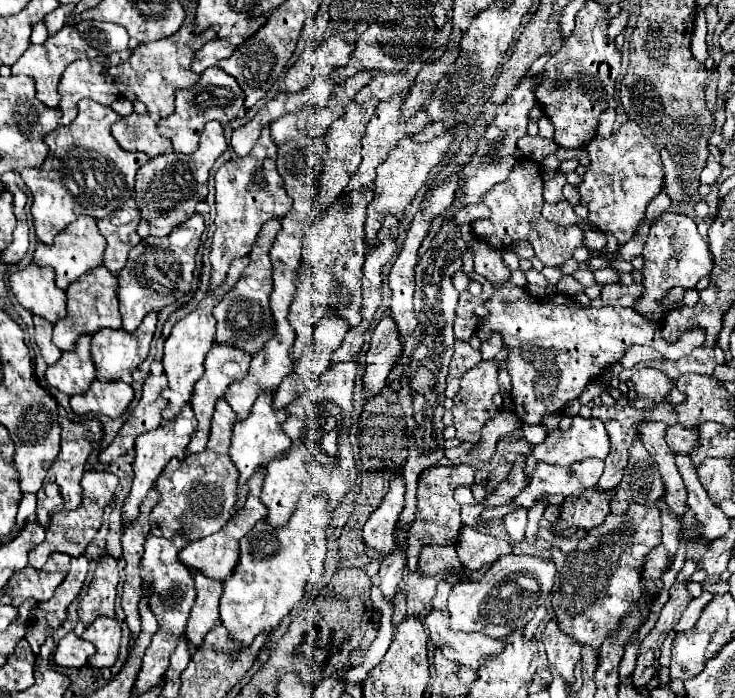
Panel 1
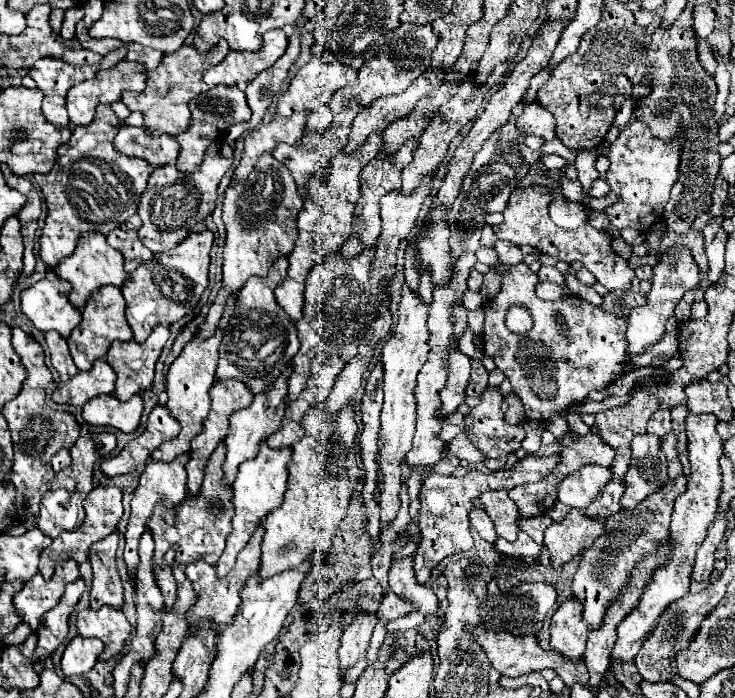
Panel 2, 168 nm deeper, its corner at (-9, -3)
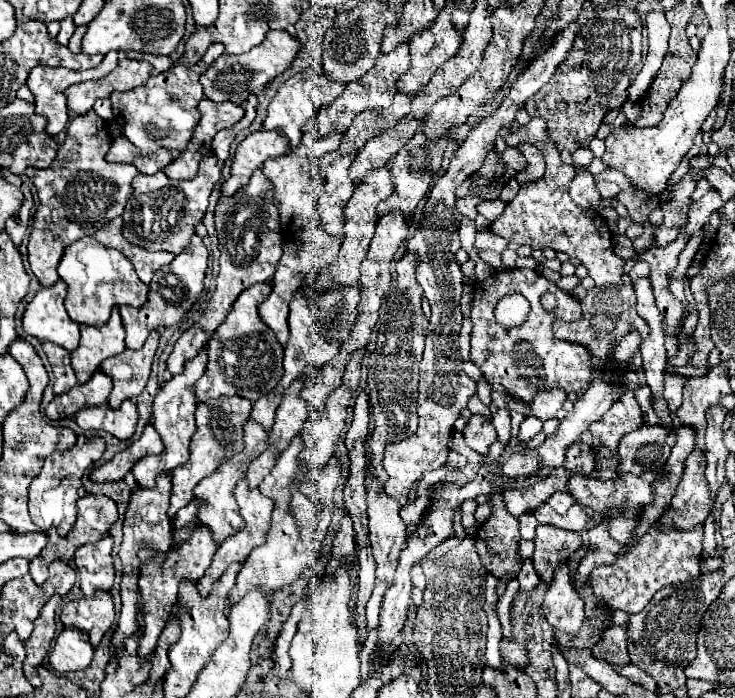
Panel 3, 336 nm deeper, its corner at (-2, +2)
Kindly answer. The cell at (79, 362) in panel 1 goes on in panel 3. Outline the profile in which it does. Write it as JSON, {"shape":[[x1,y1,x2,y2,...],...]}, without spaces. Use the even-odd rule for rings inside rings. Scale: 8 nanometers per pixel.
{"shape":[[96,372,86,384,74,386,70,392,62,394,58,402,62,404,62,416,48,416,50,420,70,418,82,408,88,406,102,406,108,402,108,396,112,392,112,380,104,372]]}

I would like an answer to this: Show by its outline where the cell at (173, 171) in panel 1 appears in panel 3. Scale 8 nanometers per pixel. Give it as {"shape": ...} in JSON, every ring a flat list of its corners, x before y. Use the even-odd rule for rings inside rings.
{"shape":[[208,154,206,160,202,160,198,176,192,182,170,180,166,178,164,172,156,172,154,176,138,174,132,180,132,188,134,188,132,198,124,206,122,236,130,244,150,252,180,254,190,244,196,224,204,218,208,208,208,196,218,180,220,180,220,168,216,164,214,154]]}

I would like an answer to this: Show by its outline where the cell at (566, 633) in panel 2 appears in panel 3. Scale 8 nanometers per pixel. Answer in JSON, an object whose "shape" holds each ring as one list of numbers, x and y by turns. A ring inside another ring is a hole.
{"shape":[[568,562,558,564,558,568,554,570,554,580,546,590,542,602,542,614,558,632,574,636,582,628,584,600,576,592]]}

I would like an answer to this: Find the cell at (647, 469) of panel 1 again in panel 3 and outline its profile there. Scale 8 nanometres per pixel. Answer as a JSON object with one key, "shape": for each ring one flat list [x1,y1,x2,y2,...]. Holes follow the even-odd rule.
{"shape":[[642,424,638,430,622,436,618,446,618,474,642,474,662,468,670,456,668,430,664,426]]}

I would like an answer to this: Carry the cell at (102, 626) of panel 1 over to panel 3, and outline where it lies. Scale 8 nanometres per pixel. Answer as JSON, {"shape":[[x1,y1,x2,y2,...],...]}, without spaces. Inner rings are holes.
{"shape":[[96,590,92,598,82,596,64,604,60,610,60,622,86,632,90,644,98,646,114,622,114,602,110,592]]}

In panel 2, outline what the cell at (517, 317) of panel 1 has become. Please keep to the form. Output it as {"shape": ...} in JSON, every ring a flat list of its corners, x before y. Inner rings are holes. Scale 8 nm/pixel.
{"shape":[[497,263,493,267,501,273,501,289,483,305,483,353,493,355,495,365,511,381,515,395,523,401,525,419,529,421,549,421,581,403,591,391,603,391,623,373,651,365,657,357,679,357,679,343,675,335,665,335,661,341,645,349,645,353,631,355,625,339,625,317,605,313,575,295,567,295,557,301,541,301,535,295,539,279,525,263],[513,305,525,307,533,317,533,327,527,333,513,333,505,327,505,315],[557,317,565,319,567,329,557,321]]}

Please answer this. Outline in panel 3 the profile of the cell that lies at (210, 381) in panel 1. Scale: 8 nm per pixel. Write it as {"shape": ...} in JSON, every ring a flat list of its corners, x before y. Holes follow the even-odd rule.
{"shape":[[224,396,218,400,208,400,206,404,200,404,196,408,196,432,190,442,190,460,186,466,178,466,172,472,172,494,170,494,170,508,168,508,170,522,174,522,176,512,180,508,184,508,194,500,192,490,198,486,200,480,214,474,224,460,230,460,232,456,242,452,244,448,242,426,248,420,250,410,252,410,250,400,242,400,240,396]]}

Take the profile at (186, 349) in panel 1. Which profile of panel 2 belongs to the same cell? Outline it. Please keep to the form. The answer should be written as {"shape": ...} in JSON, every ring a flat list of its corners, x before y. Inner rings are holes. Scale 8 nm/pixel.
{"shape":[[217,329,215,335,207,337,207,339,191,339,181,355,171,363,169,367,169,373,167,373,167,407,169,411,173,413,173,417,179,421,181,425,181,433,177,437,173,437,171,441,165,441,161,443,159,447,159,457,163,461,171,461,173,457,181,455,181,453,189,453,191,447,191,439,201,431,201,425,203,425,203,419,207,417,209,409,211,409,211,399,209,399,209,387,213,385,215,381,215,369,217,369,217,359,219,359,219,343,221,343,221,337,223,333]]}

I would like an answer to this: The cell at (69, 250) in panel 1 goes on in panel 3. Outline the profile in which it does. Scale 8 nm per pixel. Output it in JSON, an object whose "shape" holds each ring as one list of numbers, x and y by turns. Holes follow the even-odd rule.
{"shape":[[84,236,66,248,58,274,68,284,66,310,74,322,84,326,102,326,108,322,112,308,142,308,148,300,148,284,138,280,130,262,120,252,112,252,112,248,98,244,92,236]]}

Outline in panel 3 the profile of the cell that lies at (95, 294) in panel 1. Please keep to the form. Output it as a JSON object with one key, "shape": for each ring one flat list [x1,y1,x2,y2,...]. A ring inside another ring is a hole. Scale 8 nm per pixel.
{"shape":[[114,310,102,328,80,328,80,334,80,346,72,352,72,368,78,384,86,384,106,358,116,356,126,348,122,318,118,310]]}

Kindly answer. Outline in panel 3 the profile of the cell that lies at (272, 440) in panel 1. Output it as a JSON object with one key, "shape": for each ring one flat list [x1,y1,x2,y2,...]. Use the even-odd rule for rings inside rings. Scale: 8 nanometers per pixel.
{"shape":[[246,480,238,482,238,486,236,486,236,490,234,490,234,496,236,496,236,500,238,500,240,514,242,514,242,518,244,518,244,530,242,530,242,532,236,532,234,536,230,536,230,538,216,550,210,568,208,568,206,574,198,580,198,592,200,592,200,596,204,596,204,598,210,594,212,584,226,572,226,568,228,568,232,562,246,562,246,558,250,556,250,552,252,552,256,546,262,546,262,544,266,542,266,534,268,534,268,530,270,530,270,514,272,514,274,502,272,502,268,496,262,496,258,490,248,490]]}

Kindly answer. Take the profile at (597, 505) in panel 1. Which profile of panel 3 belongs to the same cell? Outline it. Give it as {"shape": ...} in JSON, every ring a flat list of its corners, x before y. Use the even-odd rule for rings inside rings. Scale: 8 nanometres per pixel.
{"shape":[[536,526,534,536,534,556,532,564,540,580,550,584,554,574,554,564,560,564,562,560,572,558,572,554,582,546,582,538,576,532,562,532,560,528,550,526]]}

